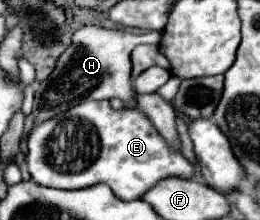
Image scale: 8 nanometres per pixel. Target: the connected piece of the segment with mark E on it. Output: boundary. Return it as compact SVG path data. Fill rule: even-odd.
M85 99L67 113L55 115L37 125L27 135L27 165L31 179L43 187L55 189L83 189L95 183L105 183L123 199L139 199L159 179L165 177L193 177L193 165L181 151L171 149L163 137L157 135L149 119L139 111L115 111L109 101ZM61 139L61 151L51 151L51 141Z

